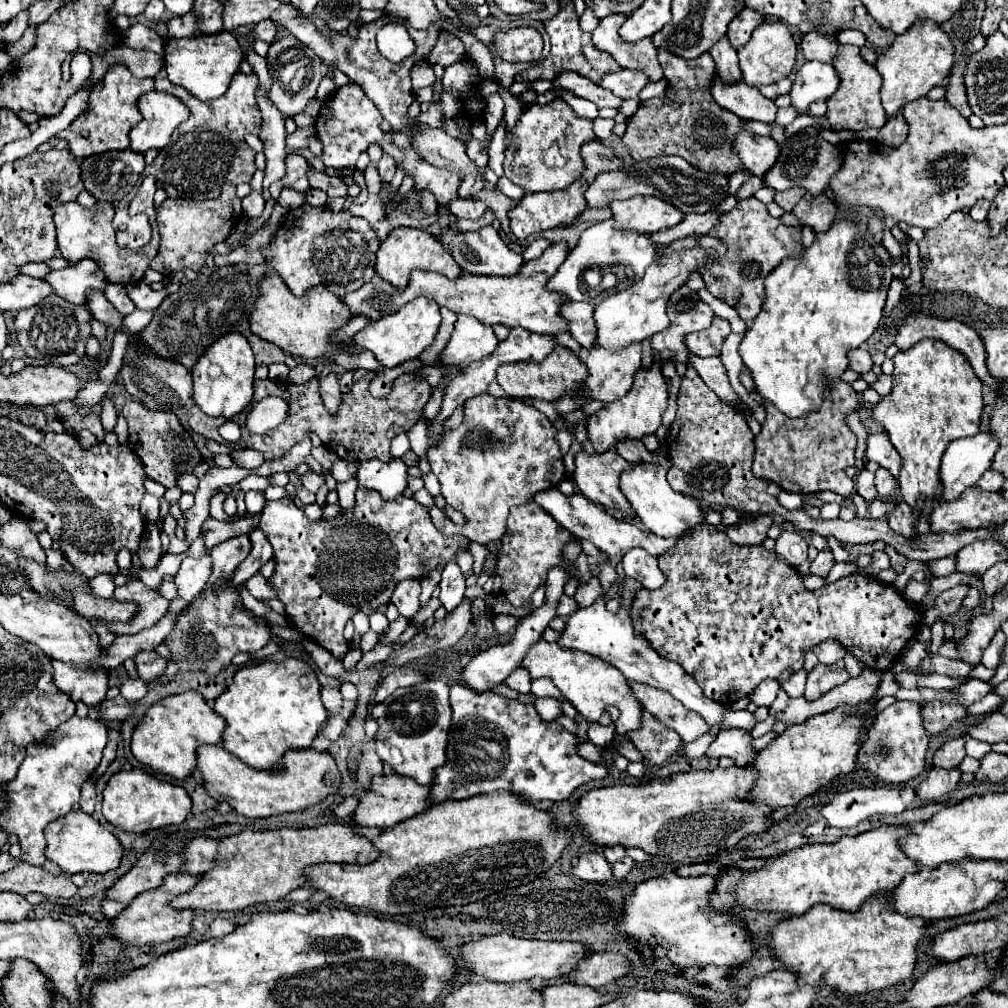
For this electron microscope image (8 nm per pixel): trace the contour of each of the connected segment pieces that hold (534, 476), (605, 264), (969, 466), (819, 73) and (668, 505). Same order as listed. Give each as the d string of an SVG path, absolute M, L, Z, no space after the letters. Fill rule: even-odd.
M490 393L476 395L464 403L464 421L460 427L448 431L442 439L442 443L434 445L426 453L428 463L432 467L432 473L438 477L442 495L446 503L460 511L466 517L466 525L454 525L446 513L438 507L430 511L432 523L442 531L446 537L450 535L464 535L470 541L476 541L480 545L488 545L490 541L500 541L500 537L506 531L506 517L510 507L530 501L538 491L556 487L564 477L564 461L562 453L556 441L556 429L550 423L550 419L538 411L534 405L522 399L510 399L510 397L492 397Z
M614 219L600 221L590 225L582 233L578 245L568 253L566 261L550 279L548 287L550 291L564 293L572 301L586 301L598 305L604 297L610 297L620 289L630 287L634 281L638 281L644 275L646 267L654 261L654 257L656 257L656 243L648 233L618 229ZM610 275L612 275L612 285L602 285L602 279Z
M990 431L978 433L974 437L954 439L954 443L950 443L942 455L942 499L956 499L966 487L976 485L982 473L990 467L996 451L998 439Z
M808 61L796 73L796 79L790 91L792 107L798 109L798 113L806 113L810 103L818 99L828 99L830 95L834 95L838 85L840 85L838 73L830 63Z
M634 465L630 471L622 473L620 487L622 487L626 499L630 501L632 509L642 519L644 527L648 531L652 531L654 535L678 537L684 531L704 523L704 511L700 509L700 505L694 499L690 499L682 493L676 493L666 481L666 469L660 465Z

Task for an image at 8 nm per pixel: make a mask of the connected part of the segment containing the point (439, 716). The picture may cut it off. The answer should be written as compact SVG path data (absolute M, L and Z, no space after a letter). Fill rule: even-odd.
M428 679L426 683L418 683L414 687L398 689L382 703L376 703L372 709L372 717L378 723L376 731L376 753L378 757L390 765L396 773L412 777L420 785L430 785L436 777L436 769L446 763L446 747L448 747L448 731L452 725L452 711L448 701L448 685L438 679ZM432 695L432 705L436 707L436 723L432 727L422 727L418 721L404 721L402 713L406 703L418 699L426 699Z

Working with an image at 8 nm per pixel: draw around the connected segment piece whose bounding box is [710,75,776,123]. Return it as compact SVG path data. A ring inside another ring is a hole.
M714 75L712 83L710 83L710 93L720 107L724 107L744 119L754 119L754 121L762 121L762 123L772 123L776 119L774 101L766 99L758 91L758 87L748 85L744 79L736 81L736 83L724 83L718 75Z

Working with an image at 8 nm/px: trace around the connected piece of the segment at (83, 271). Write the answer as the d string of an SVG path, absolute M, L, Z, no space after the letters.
M82 259L66 269L50 271L44 279L54 287L56 295L74 305L84 305L88 291L104 291L108 285L100 263L94 259Z

